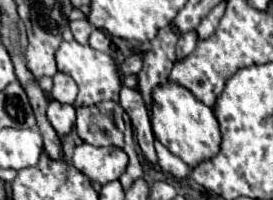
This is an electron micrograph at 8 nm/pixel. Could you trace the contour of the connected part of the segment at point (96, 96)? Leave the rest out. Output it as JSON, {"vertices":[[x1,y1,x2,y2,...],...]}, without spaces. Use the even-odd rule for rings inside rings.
{"vertices":[[72,40,72,42,60,44,60,48,56,52,56,64,58,64,58,70,70,74,74,78,74,82,78,84,76,106,94,106,94,104,100,104,102,100,118,102,122,82,120,82,118,66,110,54,98,52,90,46,82,46,76,40]]}

